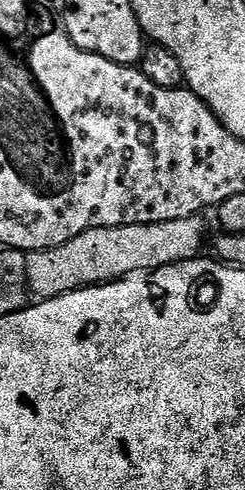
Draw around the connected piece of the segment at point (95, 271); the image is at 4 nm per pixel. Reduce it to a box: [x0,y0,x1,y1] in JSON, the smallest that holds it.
[27,218,203,300]

